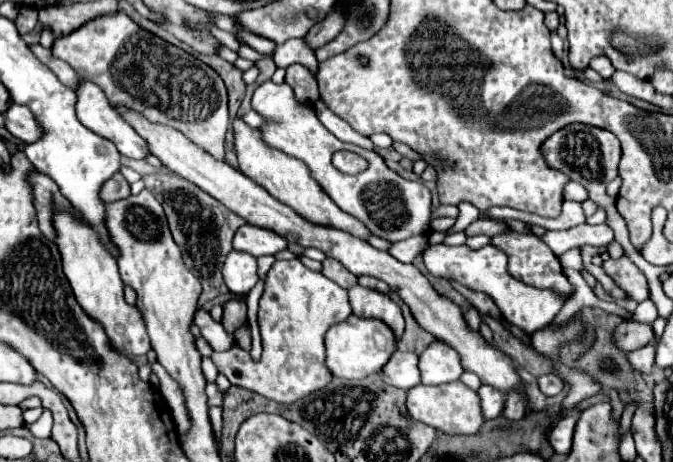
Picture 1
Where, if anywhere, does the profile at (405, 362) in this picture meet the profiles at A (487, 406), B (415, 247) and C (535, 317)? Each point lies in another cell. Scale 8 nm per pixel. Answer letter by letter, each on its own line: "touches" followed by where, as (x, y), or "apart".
A: apart
B: apart
C: apart

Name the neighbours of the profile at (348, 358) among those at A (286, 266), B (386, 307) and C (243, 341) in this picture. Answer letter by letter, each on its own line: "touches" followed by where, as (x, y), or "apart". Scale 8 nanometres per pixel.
A: touches (325, 347)
B: touches (379, 320)
C: apart

